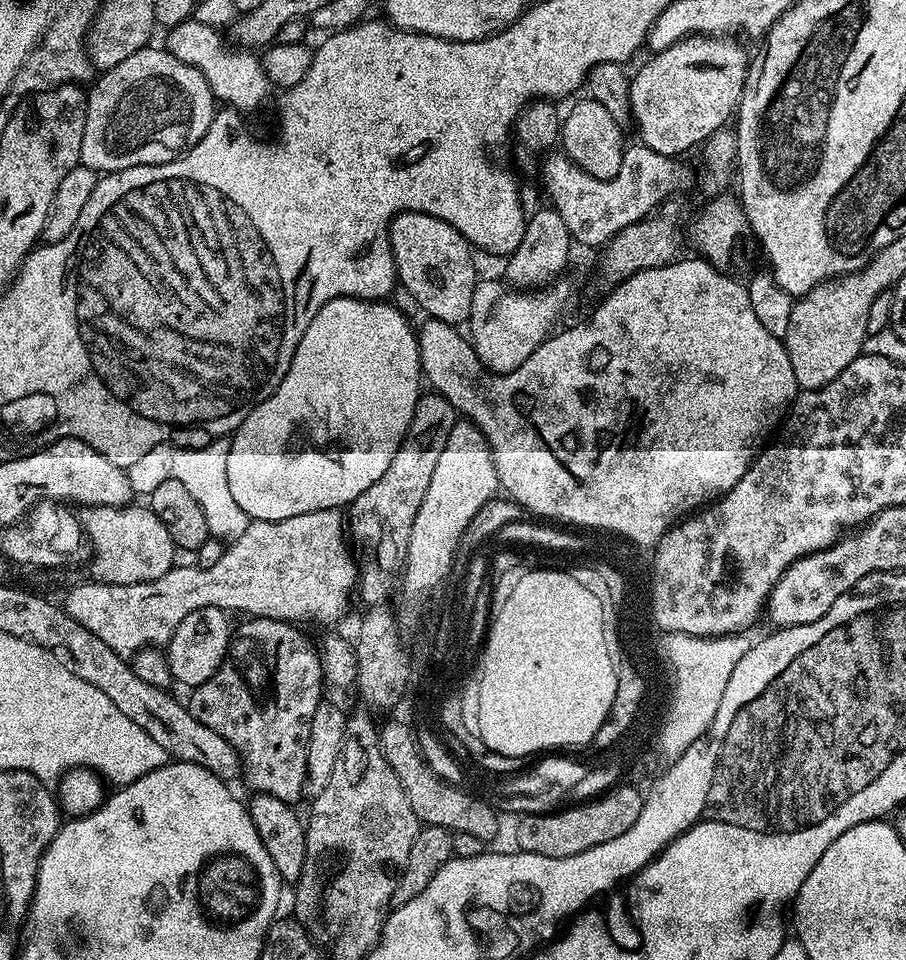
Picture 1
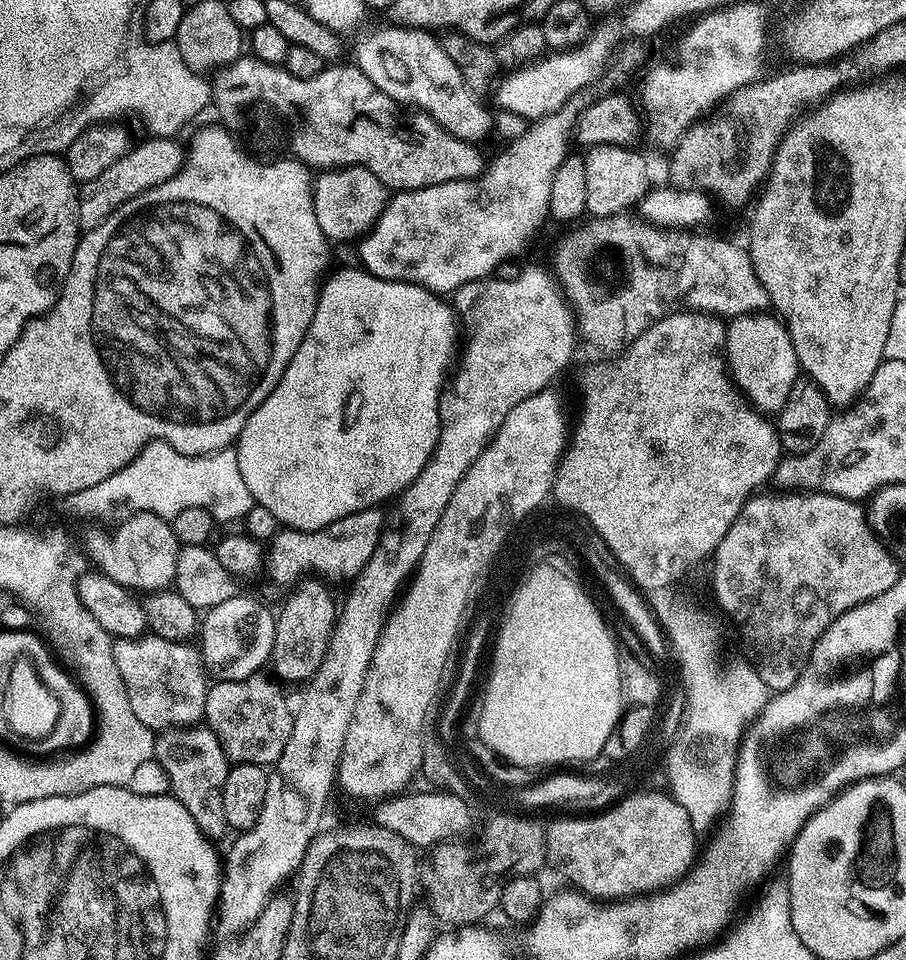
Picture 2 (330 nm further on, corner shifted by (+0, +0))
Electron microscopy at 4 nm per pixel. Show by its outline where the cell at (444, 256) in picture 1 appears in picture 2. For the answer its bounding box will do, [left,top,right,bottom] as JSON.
[312,166,390,242]

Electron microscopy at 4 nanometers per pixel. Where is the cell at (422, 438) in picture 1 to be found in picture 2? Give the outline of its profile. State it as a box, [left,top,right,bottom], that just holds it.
[270,582,338,685]

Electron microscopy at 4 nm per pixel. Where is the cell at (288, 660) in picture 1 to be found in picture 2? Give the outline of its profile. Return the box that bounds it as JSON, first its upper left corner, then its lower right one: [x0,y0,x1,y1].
[206,674,293,765]

